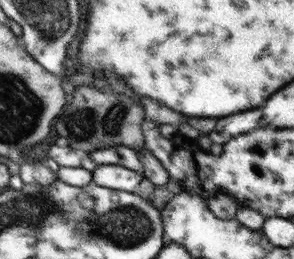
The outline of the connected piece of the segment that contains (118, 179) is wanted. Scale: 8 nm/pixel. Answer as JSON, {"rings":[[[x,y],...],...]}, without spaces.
{"rings":[[[97,165],[93,170],[92,180],[98,186],[111,188],[112,190],[123,190],[129,193],[137,191],[138,184],[142,182],[143,174],[130,170],[120,165]]]}

